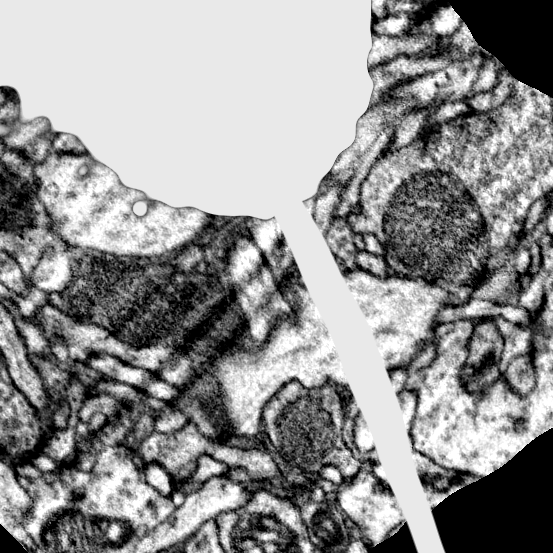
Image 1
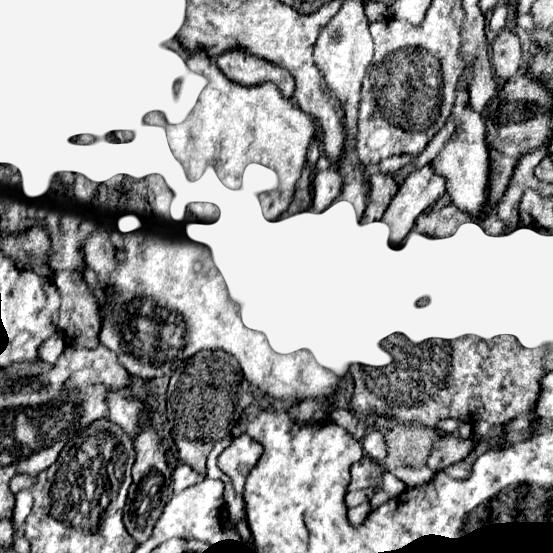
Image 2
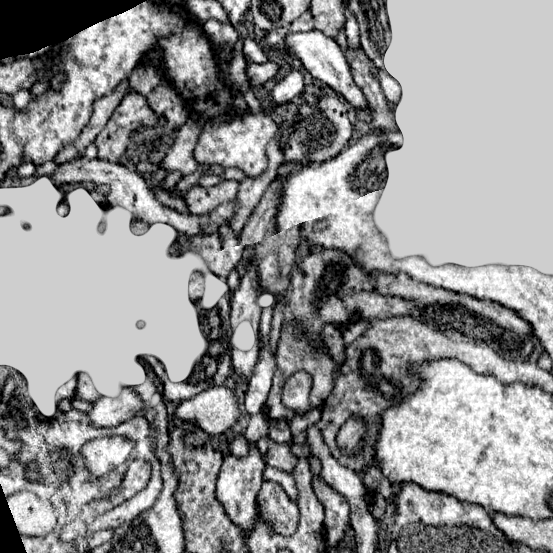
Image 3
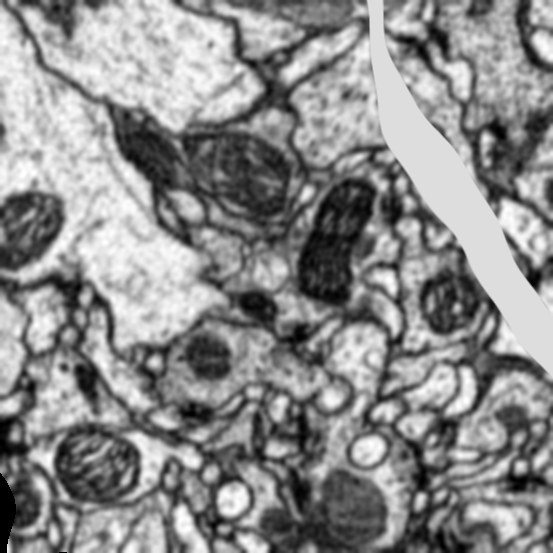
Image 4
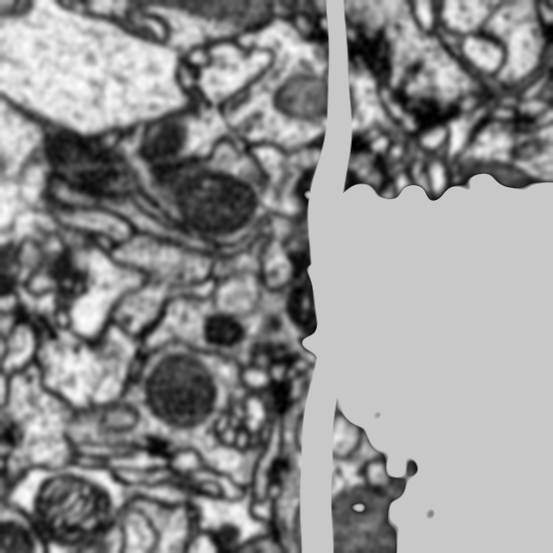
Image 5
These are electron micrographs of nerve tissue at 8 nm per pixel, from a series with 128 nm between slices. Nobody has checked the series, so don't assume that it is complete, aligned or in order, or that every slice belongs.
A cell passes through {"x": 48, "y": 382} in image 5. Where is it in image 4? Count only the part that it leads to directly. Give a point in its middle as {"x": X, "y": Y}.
{"x": 128, "y": 384}

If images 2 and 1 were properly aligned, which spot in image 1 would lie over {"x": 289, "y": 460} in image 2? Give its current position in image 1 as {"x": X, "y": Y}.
{"x": 435, "y": 387}

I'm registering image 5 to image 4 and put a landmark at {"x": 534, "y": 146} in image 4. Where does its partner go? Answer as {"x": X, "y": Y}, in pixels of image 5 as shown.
{"x": 471, "y": 150}

